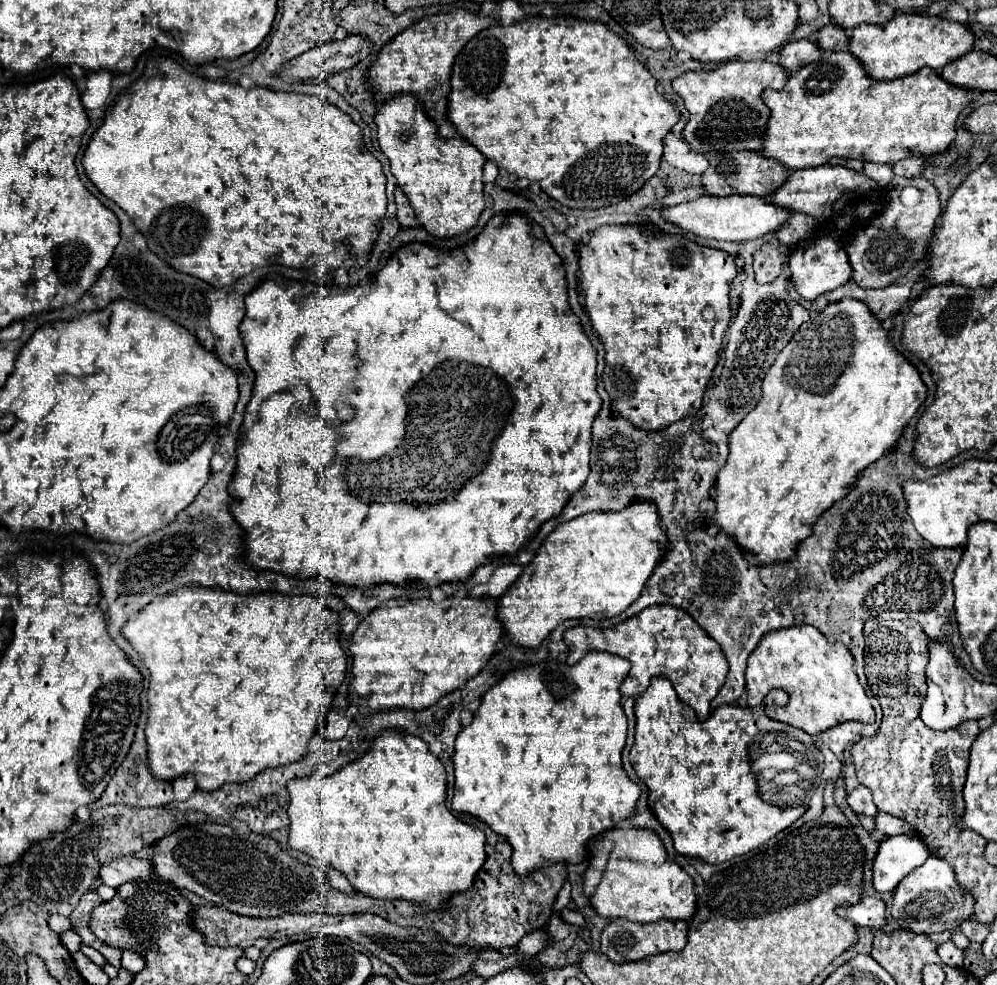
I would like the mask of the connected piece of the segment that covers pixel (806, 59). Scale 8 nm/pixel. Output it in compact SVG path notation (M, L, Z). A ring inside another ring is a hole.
M801 39L801 41L789 41L783 45L779 53L779 65L791 75L799 71L807 63L815 63L821 57L821 49L817 47L815 41Z

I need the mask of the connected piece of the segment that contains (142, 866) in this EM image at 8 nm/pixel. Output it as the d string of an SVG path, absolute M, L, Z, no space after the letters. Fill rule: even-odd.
M121 857L101 867L101 883L109 887L121 887L127 881L151 881L153 877L153 863L151 859Z

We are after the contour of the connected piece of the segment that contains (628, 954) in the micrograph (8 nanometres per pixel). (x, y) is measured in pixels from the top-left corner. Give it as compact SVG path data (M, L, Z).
M613 919L601 933L601 953L605 953L613 963L641 961L651 955L681 951L687 941L689 923L687 921L655 921L655 923L633 923L627 919Z

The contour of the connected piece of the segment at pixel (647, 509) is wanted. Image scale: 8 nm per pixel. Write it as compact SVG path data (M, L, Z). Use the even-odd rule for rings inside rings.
M635 501L623 511L587 513L569 523L561 523L543 541L535 559L523 569L519 579L499 599L499 619L503 619L503 631L511 645L535 649L545 637L567 619L611 619L623 613L643 591L645 581L659 565L667 549L667 537L659 525L659 515L653 503Z

